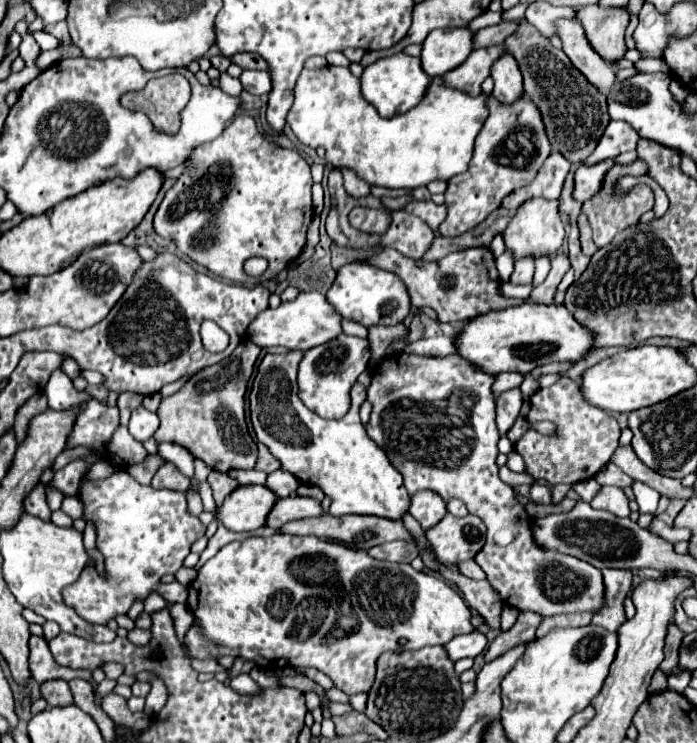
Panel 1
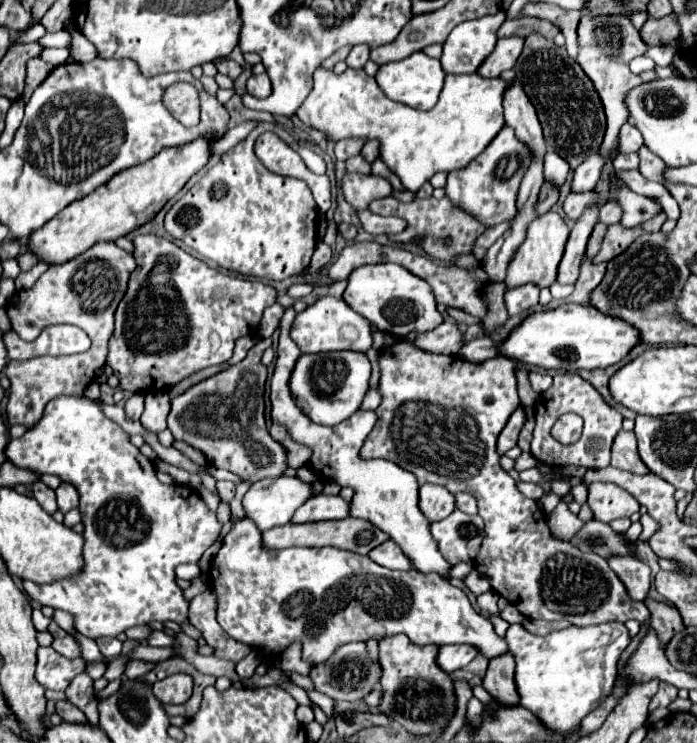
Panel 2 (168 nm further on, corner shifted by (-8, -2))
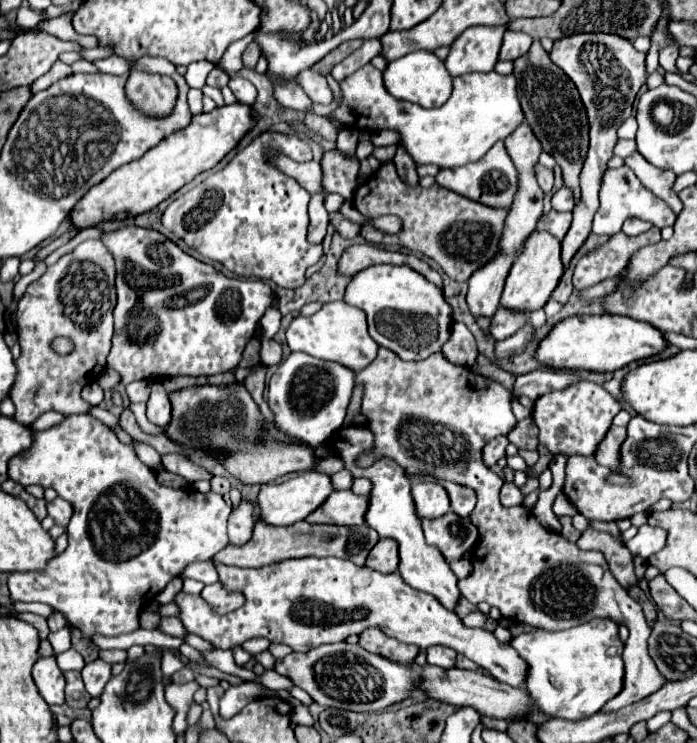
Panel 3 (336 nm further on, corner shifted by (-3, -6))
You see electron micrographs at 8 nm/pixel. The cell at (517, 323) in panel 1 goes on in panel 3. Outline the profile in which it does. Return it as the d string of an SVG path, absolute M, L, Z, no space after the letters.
M571 316L559 322L551 334L541 340L537 348L537 360L551 368L587 370L587 372L613 372L625 368L635 360L657 356L667 348L667 338L653 324L633 320L629 316Z

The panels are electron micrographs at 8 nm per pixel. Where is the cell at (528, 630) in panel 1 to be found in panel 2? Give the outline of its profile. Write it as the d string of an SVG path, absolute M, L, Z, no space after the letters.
M506 652L504 656L496 656L496 660L490 660L488 672L482 678L482 686L490 692L494 700L500 704L518 704L516 684L514 684L514 656Z

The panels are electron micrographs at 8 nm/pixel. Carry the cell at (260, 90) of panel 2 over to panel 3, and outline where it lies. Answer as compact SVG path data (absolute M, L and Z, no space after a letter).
M241 76L231 78L231 80L229 80L229 88L231 88L231 92L235 94L235 98L237 98L239 102L243 102L243 104L253 104L255 98L257 98L255 86L253 86L249 80L241 78Z

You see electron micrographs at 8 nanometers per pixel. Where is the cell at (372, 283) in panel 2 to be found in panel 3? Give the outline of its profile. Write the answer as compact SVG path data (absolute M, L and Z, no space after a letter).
M371 266L353 276L347 286L345 302L367 314L369 334L373 340L395 352L403 360L425 360L441 350L451 334L451 306L443 290L409 266Z

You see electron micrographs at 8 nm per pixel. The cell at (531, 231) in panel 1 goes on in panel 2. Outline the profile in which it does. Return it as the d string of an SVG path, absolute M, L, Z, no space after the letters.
M546 212L544 216L538 216L536 220L532 220L532 224L528 224L528 232L526 232L524 242L516 250L512 264L508 264L506 286L514 288L514 286L520 286L526 282L534 282L540 288L552 286L556 280L556 268L558 268L558 262L564 254L564 246L568 242L568 236L570 236L570 228L566 226L564 218L556 212Z

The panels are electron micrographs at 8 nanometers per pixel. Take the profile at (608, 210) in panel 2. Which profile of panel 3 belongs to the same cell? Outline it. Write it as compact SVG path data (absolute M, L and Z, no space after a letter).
M621 166L617 170L607 170L601 178L601 188L599 188L599 208L595 212L593 218L593 234L617 234L621 232L621 226L627 218L639 218L639 220L647 220L657 228L665 228L665 226L673 226L675 222L675 214L673 210L661 200L657 198L653 192L649 192L639 178L635 176L635 172L627 166Z

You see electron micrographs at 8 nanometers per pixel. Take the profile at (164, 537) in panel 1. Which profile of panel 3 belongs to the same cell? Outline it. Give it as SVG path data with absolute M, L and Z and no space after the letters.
M73 414L73 416L67 416L59 426L53 426L49 430L43 430L43 432L35 432L35 442L31 446L29 452L25 452L23 456L17 456L15 460L11 460L9 464L9 478L17 480L19 484L23 486L31 486L31 484L39 484L43 488L53 488L57 490L57 494L71 502L73 506L73 518L67 526L67 536L69 536L69 546L63 554L59 554L57 558L51 558L47 562L47 568L39 574L39 572L15 572L9 576L9 594L13 600L21 600L21 602L43 602L43 604L49 604L53 606L55 610L63 612L65 618L69 620L69 624L73 624L75 628L79 628L87 638L91 638L93 634L103 634L103 636L119 636L119 634L127 634L127 632L133 632L139 628L139 612L145 604L149 604L153 600L155 594L159 594L173 578L177 578L187 564L191 562L197 562L197 560L211 560L221 548L227 546L227 518L231 514L231 506L225 504L223 496L221 494L215 494L215 492L197 492L193 488L181 488L181 490L175 490L175 488L167 488L167 486L161 486L155 478L155 470L147 468L139 458L137 454L133 452L131 446L119 442L119 438L115 436L115 432L105 426L103 422L99 422L97 418L93 418L91 414Z

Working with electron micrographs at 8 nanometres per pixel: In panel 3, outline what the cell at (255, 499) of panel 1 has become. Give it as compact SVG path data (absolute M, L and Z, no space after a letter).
M297 472L297 474L289 474L283 476L279 480L267 482L261 486L259 492L259 508L261 508L261 518L269 524L275 526L285 526L285 524L295 524L299 520L305 520L311 512L315 512L315 508L319 508L329 494L333 492L333 482L329 474L323 472Z

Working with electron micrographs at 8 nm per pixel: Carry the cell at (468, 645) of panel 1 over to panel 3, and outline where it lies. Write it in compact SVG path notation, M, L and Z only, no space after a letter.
M431 646L431 648L427 648L427 662L441 666L441 668L453 668L455 652L447 646Z

